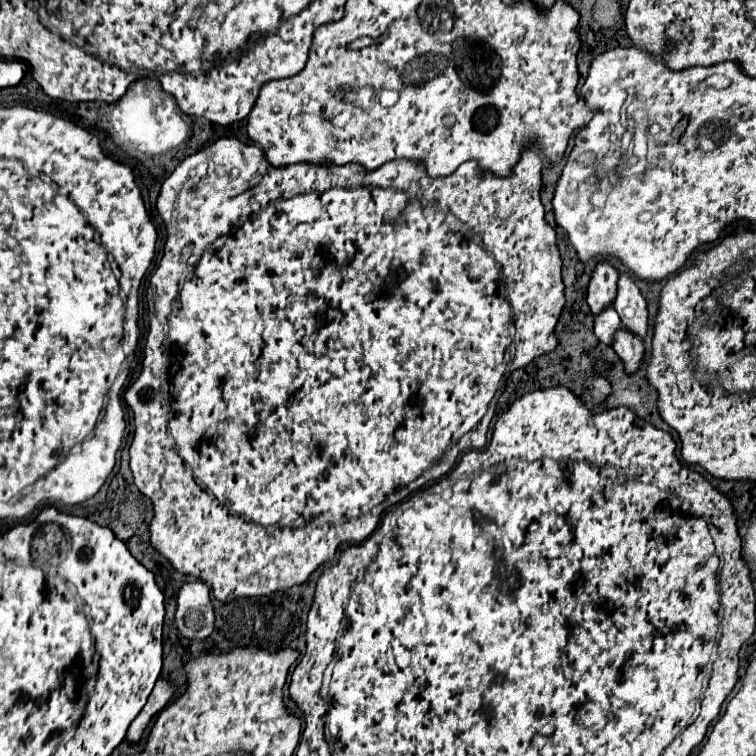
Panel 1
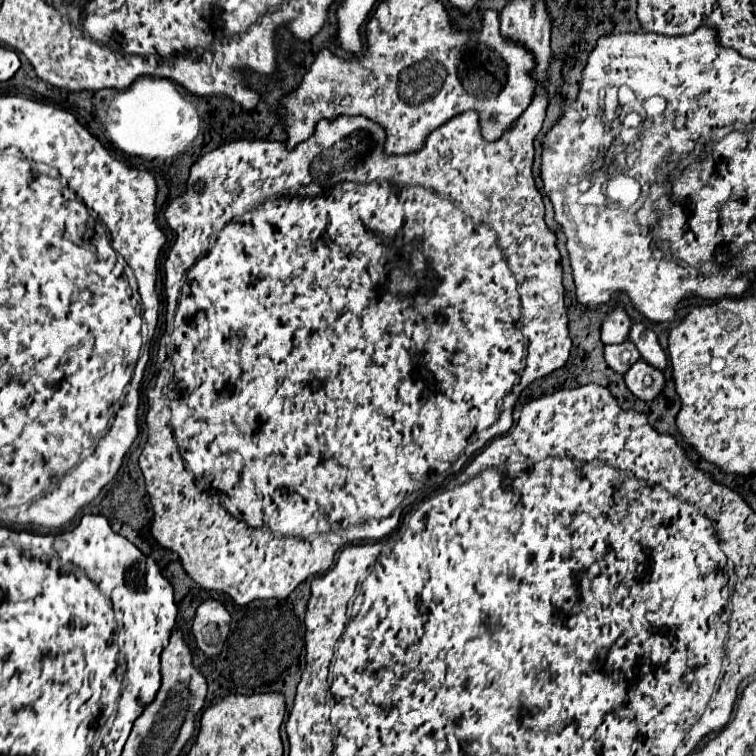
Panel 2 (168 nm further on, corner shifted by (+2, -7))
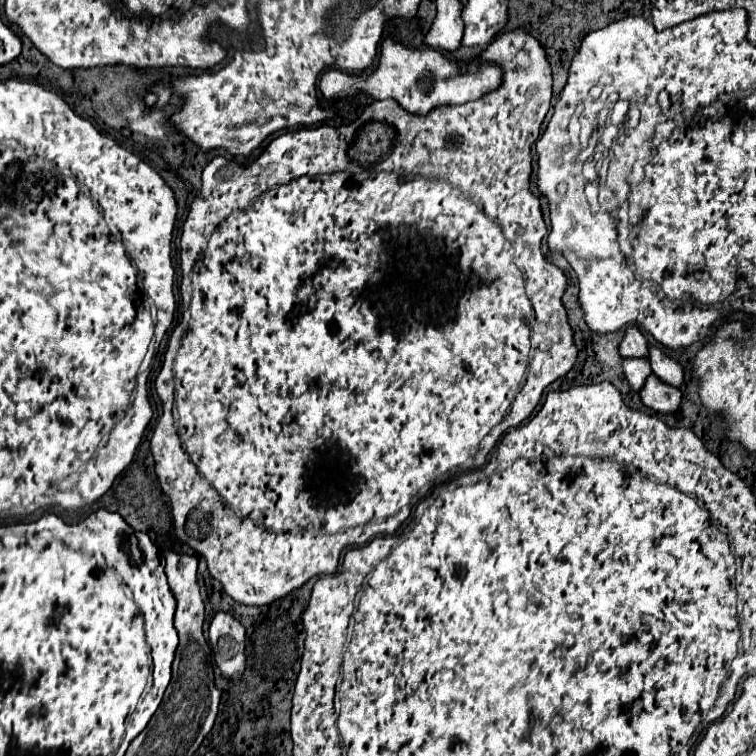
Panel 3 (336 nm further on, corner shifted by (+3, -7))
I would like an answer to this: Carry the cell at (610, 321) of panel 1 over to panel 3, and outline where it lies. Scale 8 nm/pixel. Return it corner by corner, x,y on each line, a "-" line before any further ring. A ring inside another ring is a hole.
623,359
623,371
633,391
641,391
647,377
653,373
647,359

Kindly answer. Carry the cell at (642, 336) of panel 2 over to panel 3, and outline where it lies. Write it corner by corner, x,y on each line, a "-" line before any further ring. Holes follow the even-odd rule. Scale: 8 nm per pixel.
651,347
651,353
649,353
649,363
653,367
653,373
667,385
673,385
673,387
681,387
683,385
683,379
685,379
685,373
683,373
683,367
667,357
663,351
657,351
655,347

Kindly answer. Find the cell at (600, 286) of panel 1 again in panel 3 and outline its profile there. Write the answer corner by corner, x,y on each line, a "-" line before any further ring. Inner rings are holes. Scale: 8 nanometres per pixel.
627,329
625,331
625,339
619,345
621,355
623,357
649,357
649,341
645,339
643,333
639,333
639,329

